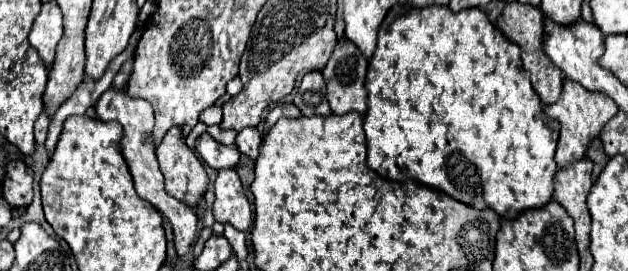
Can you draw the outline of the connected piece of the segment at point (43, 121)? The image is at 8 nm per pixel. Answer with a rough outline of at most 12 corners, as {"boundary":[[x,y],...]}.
{"boundary":[[43,110],[35,122],[35,142],[43,144],[49,116]]}

